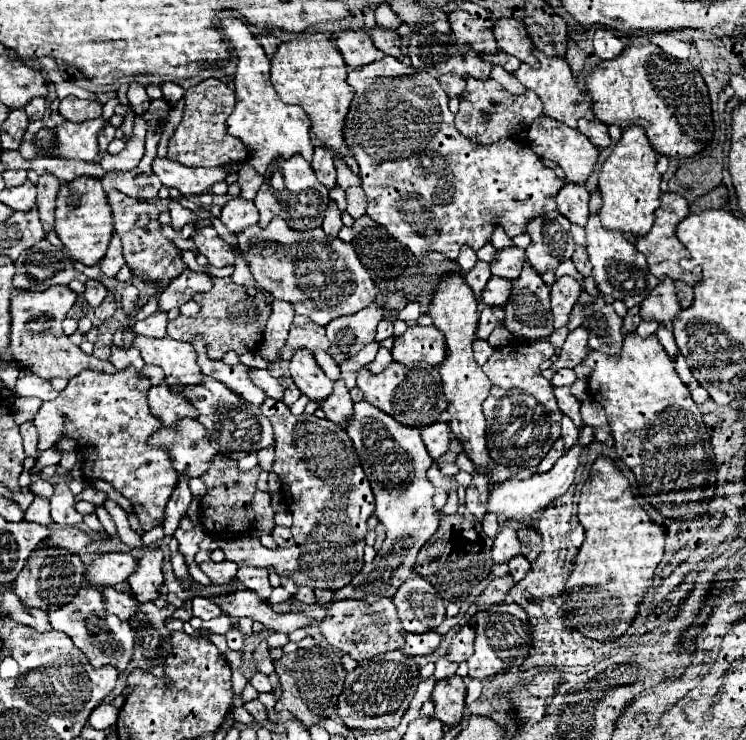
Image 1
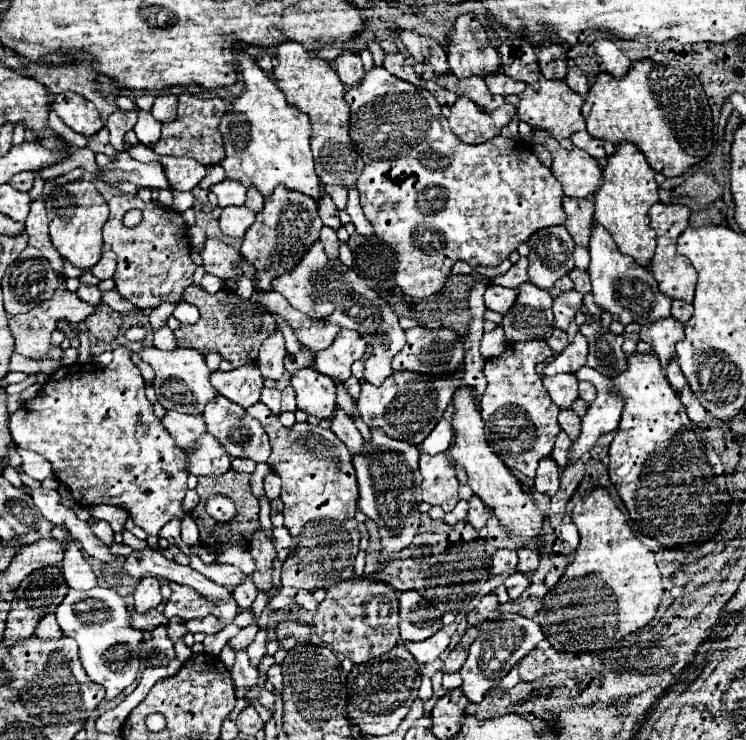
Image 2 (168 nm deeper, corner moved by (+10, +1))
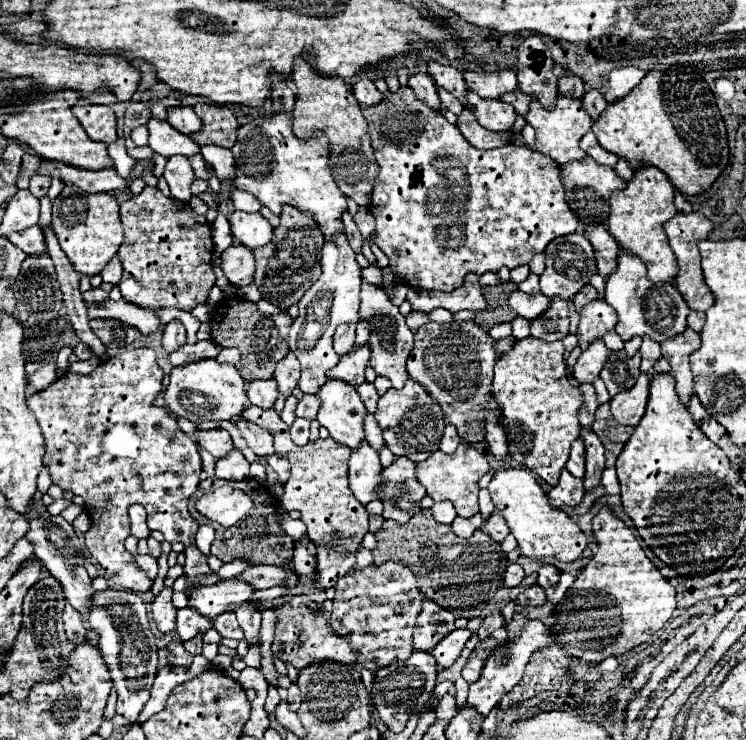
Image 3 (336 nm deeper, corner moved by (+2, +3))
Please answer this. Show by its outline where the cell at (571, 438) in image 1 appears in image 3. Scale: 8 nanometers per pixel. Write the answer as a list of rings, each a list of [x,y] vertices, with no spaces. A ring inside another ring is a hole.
[[[576,439],[576,441],[572,443],[572,451],[570,451],[570,459],[568,459],[568,463],[566,463],[566,469],[568,469],[574,477],[578,477],[578,479],[584,477],[584,473],[586,473],[586,449],[584,449],[582,439]]]

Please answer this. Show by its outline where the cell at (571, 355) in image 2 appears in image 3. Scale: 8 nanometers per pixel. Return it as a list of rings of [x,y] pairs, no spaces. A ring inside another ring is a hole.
[[[602,339],[596,341],[596,343],[592,343],[592,345],[590,345],[586,351],[582,351],[582,355],[578,357],[578,361],[576,361],[576,365],[574,365],[574,379],[576,379],[578,383],[592,383],[592,381],[600,375],[600,371],[602,371],[602,367],[606,365],[610,353],[612,353],[612,351],[604,345]]]

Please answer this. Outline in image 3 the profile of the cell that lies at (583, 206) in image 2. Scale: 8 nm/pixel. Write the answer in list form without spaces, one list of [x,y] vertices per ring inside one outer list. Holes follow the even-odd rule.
[[[592,225],[586,233],[588,241],[592,241],[592,247],[596,251],[598,261],[598,273],[608,279],[616,271],[616,261],[620,255],[620,247],[616,245],[616,239],[604,229],[604,225]]]

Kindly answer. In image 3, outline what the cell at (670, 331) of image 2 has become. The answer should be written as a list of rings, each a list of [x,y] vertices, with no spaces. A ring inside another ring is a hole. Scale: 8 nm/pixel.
[[[686,329],[686,333],[682,333],[682,337],[676,337],[676,341],[664,341],[664,345],[662,345],[662,357],[672,367],[672,373],[676,379],[676,391],[680,395],[680,401],[686,407],[690,403],[690,397],[694,395],[688,357],[698,349],[700,349],[700,335],[692,329]]]

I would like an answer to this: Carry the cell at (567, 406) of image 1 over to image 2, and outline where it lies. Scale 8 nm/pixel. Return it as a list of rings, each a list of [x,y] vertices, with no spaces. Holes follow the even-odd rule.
[[[560,409],[558,423],[570,435],[570,439],[578,437],[578,433],[580,433],[580,417],[572,409]]]

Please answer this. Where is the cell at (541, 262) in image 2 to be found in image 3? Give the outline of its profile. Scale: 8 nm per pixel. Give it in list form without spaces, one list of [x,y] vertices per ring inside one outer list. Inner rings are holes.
[[[582,233],[558,237],[548,245],[544,253],[546,253],[546,271],[540,275],[540,289],[546,297],[560,297],[564,301],[572,299],[584,285],[590,283],[590,277],[596,271],[594,249]]]

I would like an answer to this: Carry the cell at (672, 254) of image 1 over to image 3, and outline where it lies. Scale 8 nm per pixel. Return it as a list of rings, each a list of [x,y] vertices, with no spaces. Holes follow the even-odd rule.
[[[678,213],[676,217],[672,217],[668,223],[664,223],[664,229],[666,229],[666,235],[668,235],[668,241],[670,241],[670,247],[672,251],[676,253],[676,259],[678,259],[678,277],[674,281],[676,289],[682,293],[684,301],[688,303],[690,309],[694,311],[706,311],[708,307],[714,305],[714,293],[708,289],[704,277],[702,277],[702,267],[700,267],[700,251],[698,251],[698,241],[706,239],[708,233],[714,229],[714,223],[704,217],[702,213]]]

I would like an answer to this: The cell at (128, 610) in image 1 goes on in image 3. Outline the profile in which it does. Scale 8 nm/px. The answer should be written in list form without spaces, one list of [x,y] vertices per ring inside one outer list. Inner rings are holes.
[[[180,609],[176,617],[176,631],[182,637],[182,641],[188,641],[196,635],[204,635],[208,629],[214,627],[214,621],[204,617],[202,613],[196,613],[194,609]]]

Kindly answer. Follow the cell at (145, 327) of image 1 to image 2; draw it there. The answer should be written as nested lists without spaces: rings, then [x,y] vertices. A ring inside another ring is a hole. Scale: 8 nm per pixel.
[[[160,327],[152,333],[152,343],[156,347],[162,347],[162,349],[172,349],[176,347],[176,341],[174,341],[174,333],[170,327]]]

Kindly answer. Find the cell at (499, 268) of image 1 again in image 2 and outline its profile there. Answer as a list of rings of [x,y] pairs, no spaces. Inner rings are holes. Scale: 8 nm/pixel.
[[[520,257],[518,263],[514,263],[504,275],[496,275],[492,277],[492,283],[496,285],[502,285],[502,287],[510,287],[510,289],[516,289],[520,283],[528,281],[528,259],[526,257]]]

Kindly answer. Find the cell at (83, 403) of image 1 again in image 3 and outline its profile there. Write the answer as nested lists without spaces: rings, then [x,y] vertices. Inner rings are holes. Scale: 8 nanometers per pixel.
[[[126,349],[102,361],[94,373],[68,373],[66,377],[56,379],[44,391],[38,391],[27,399],[27,405],[38,419],[46,439],[48,455],[44,455],[43,463],[54,485],[80,495],[86,503],[86,509],[90,511],[92,527],[86,533],[86,547],[90,555],[100,563],[106,577],[126,591],[152,589],[152,579],[142,573],[134,555],[124,549],[124,541],[130,535],[130,505],[144,505],[148,511],[148,527],[166,535],[170,543],[180,541],[184,545],[194,545],[198,531],[198,523],[188,513],[188,499],[198,489],[202,461],[194,441],[178,427],[176,417],[172,417],[164,407],[154,405],[162,393],[162,379],[164,371],[156,363],[156,353],[152,349]]]

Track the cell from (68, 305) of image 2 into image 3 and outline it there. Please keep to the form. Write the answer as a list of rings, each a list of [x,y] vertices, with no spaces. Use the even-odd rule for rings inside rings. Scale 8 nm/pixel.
[[[104,301],[104,305],[88,305],[88,317],[106,317],[106,319],[118,319],[130,327],[136,327],[142,335],[152,335],[156,331],[164,329],[164,323],[160,321],[156,311],[140,309],[136,305],[128,305],[128,301]]]

